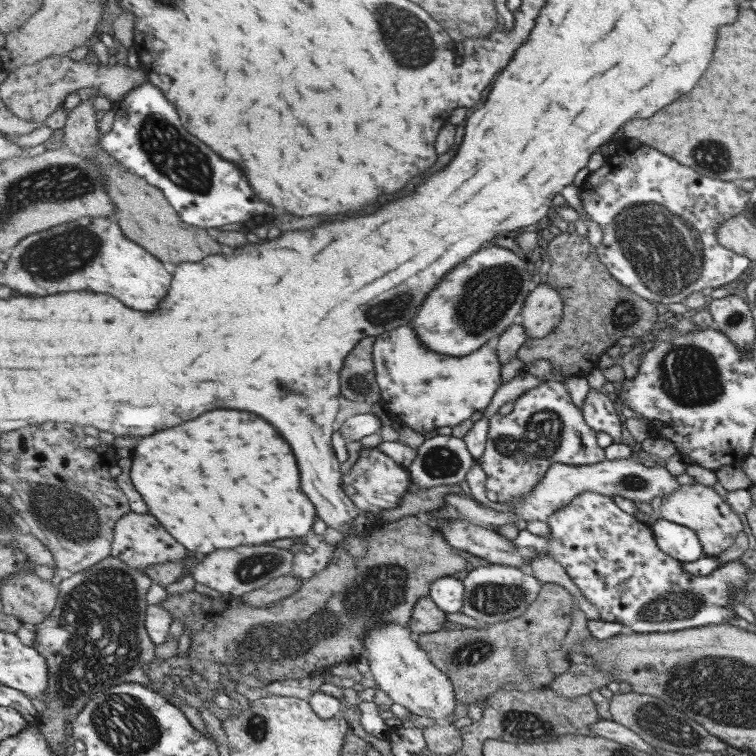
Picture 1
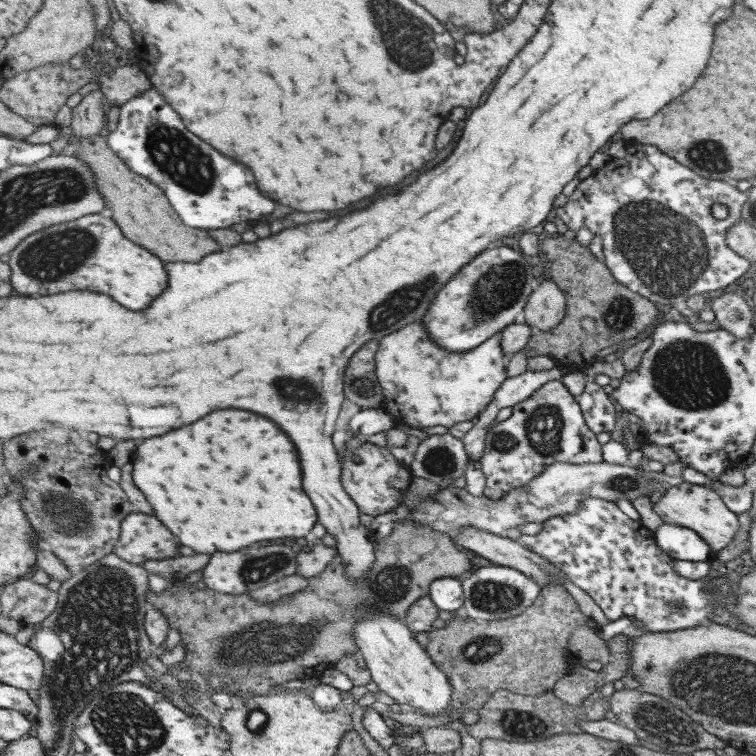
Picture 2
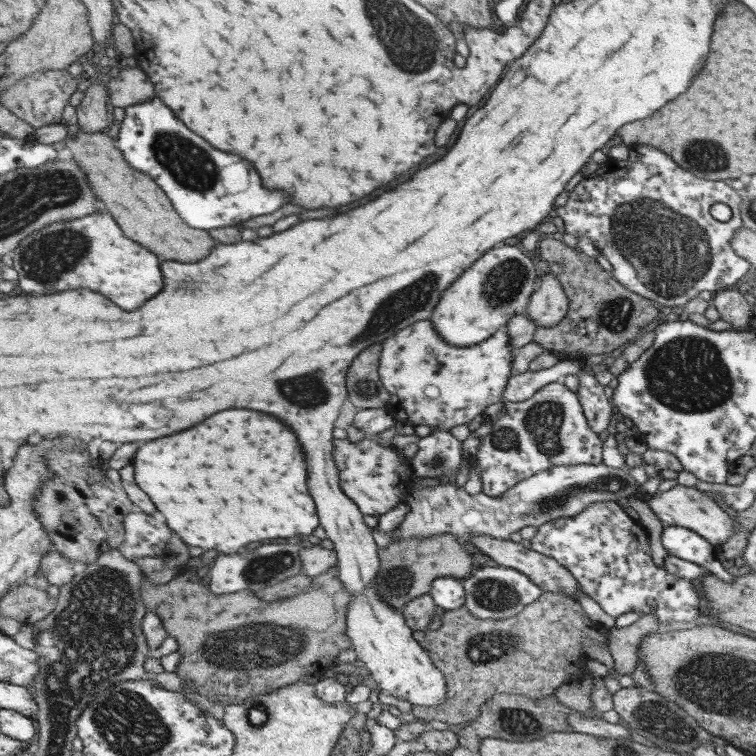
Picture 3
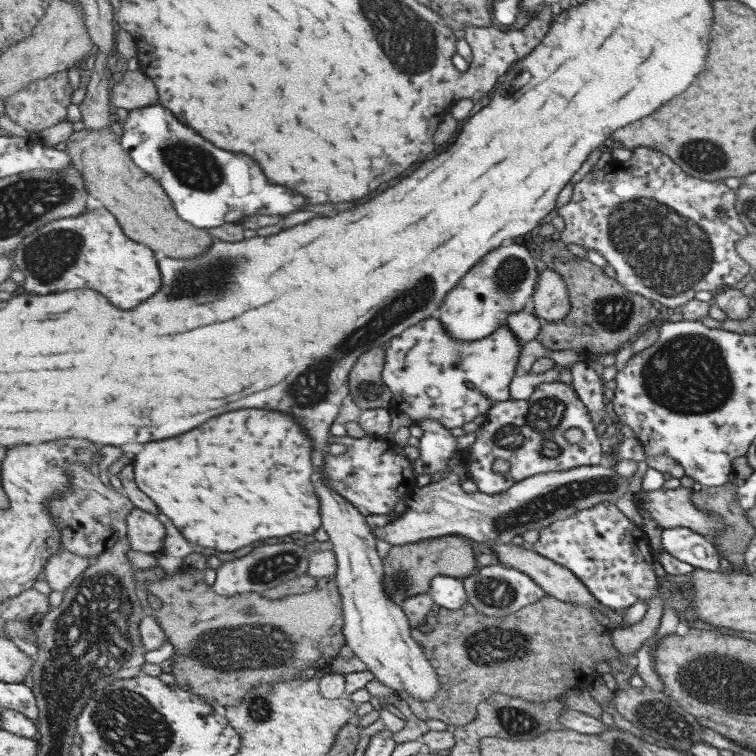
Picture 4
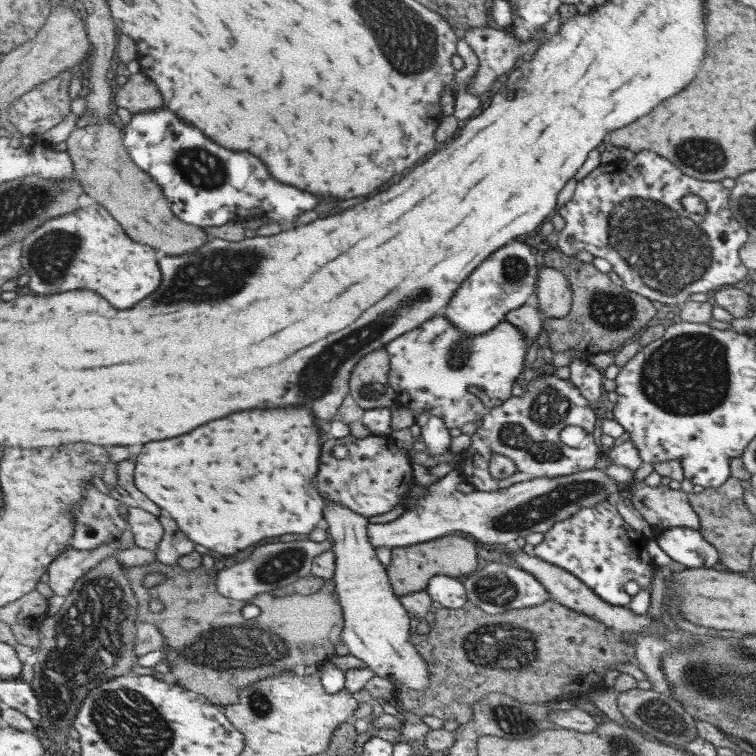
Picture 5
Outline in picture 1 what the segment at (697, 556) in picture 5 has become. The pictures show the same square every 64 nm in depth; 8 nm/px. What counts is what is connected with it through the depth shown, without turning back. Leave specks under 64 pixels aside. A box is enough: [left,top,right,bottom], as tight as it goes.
[651,519,703,563]

